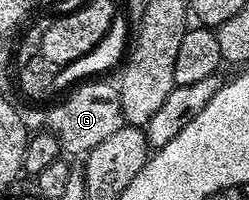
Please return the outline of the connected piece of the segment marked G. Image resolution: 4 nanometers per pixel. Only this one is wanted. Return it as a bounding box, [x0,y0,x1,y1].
[47,80,125,155]

